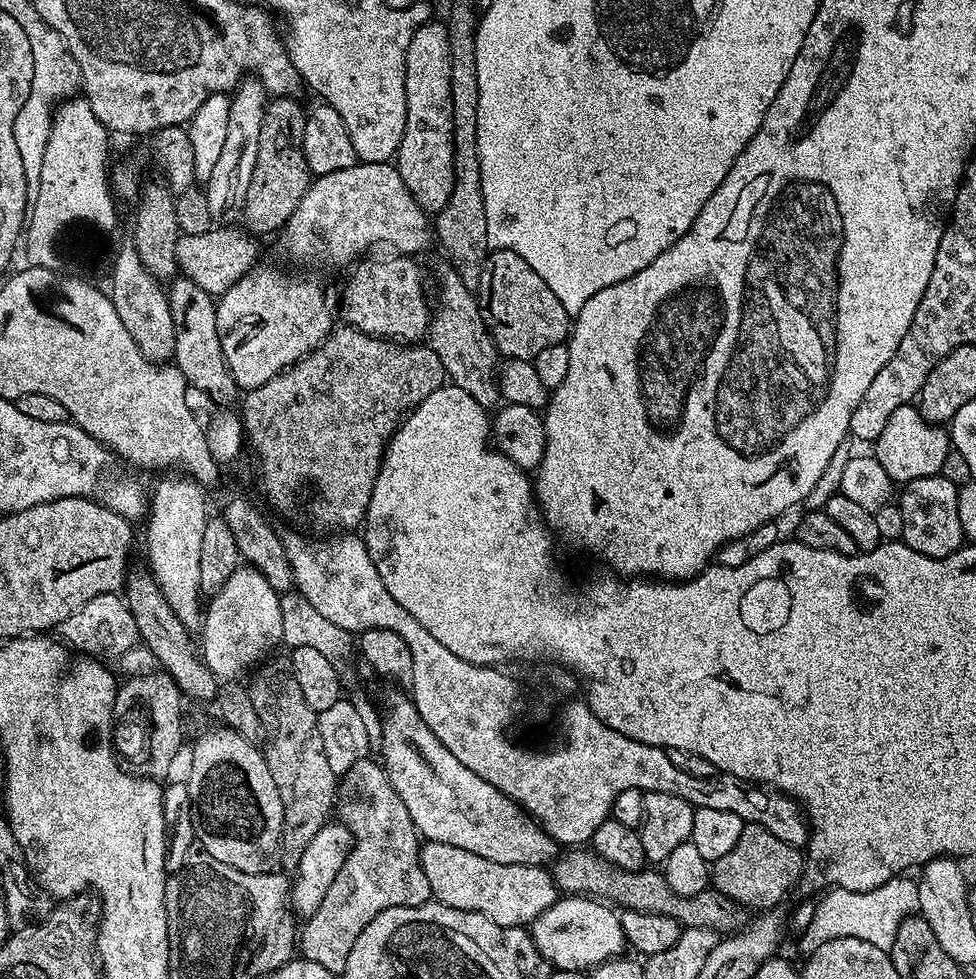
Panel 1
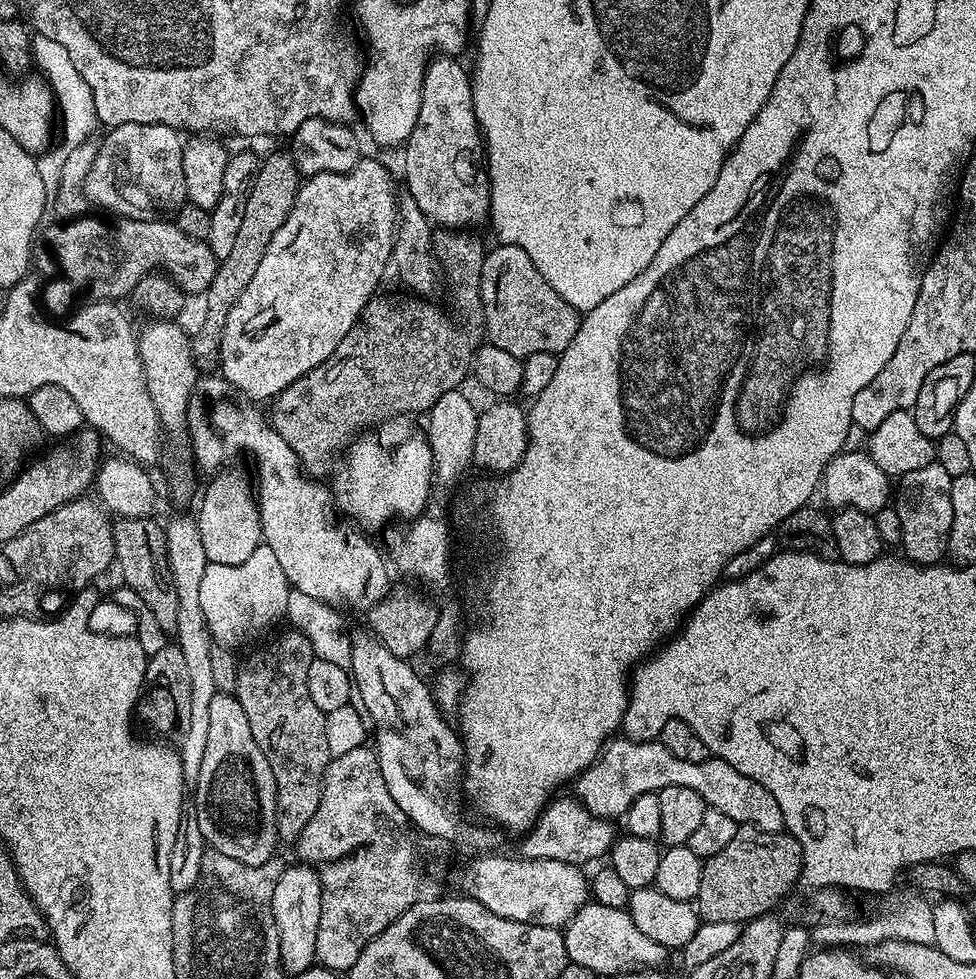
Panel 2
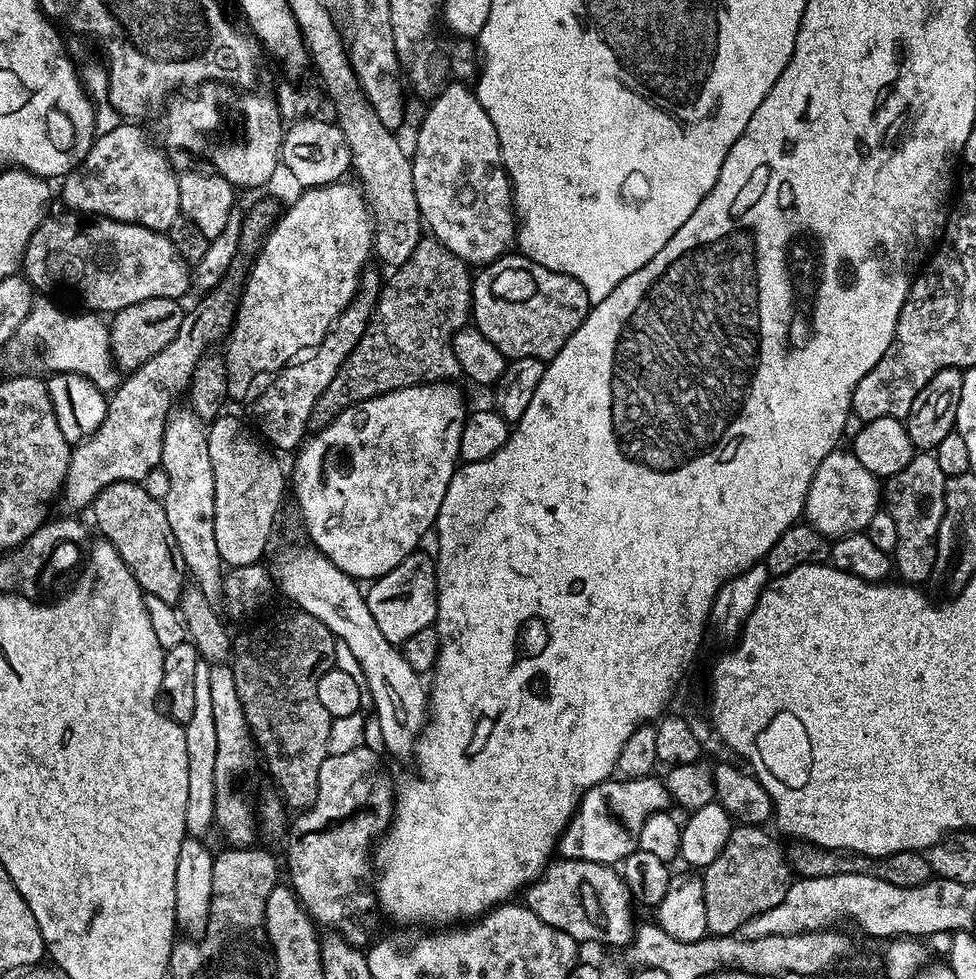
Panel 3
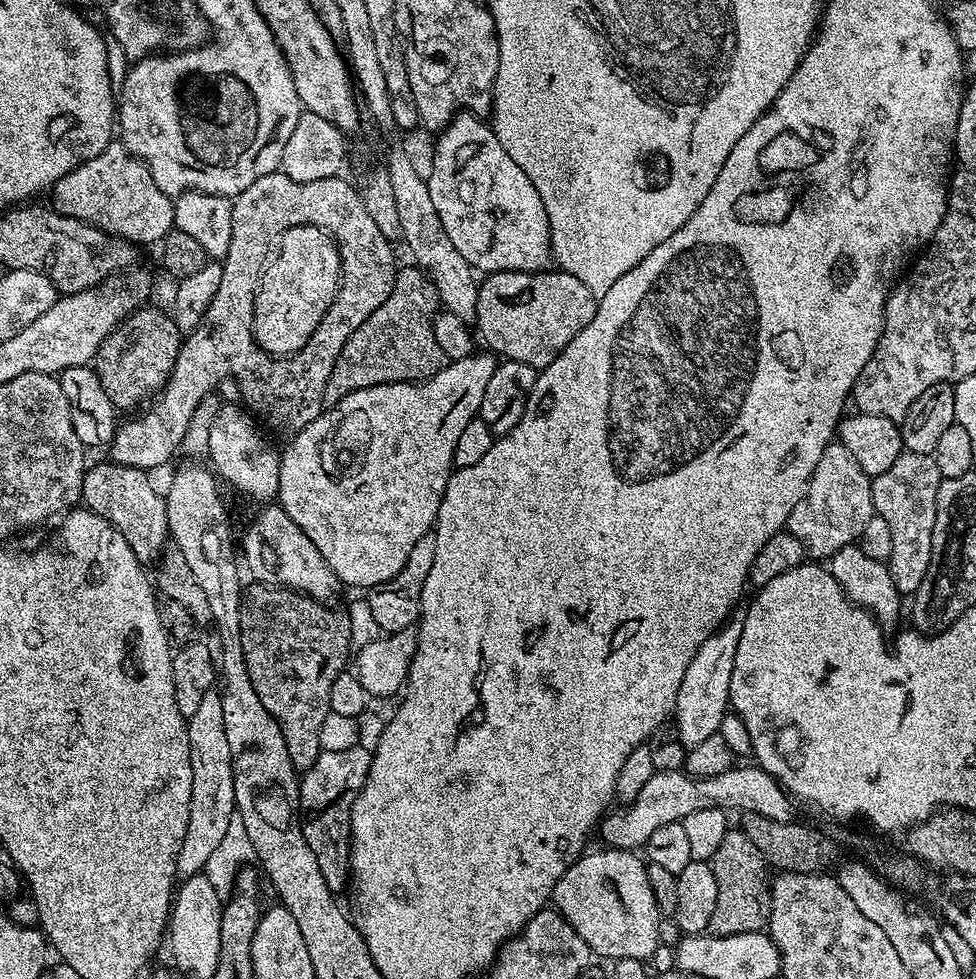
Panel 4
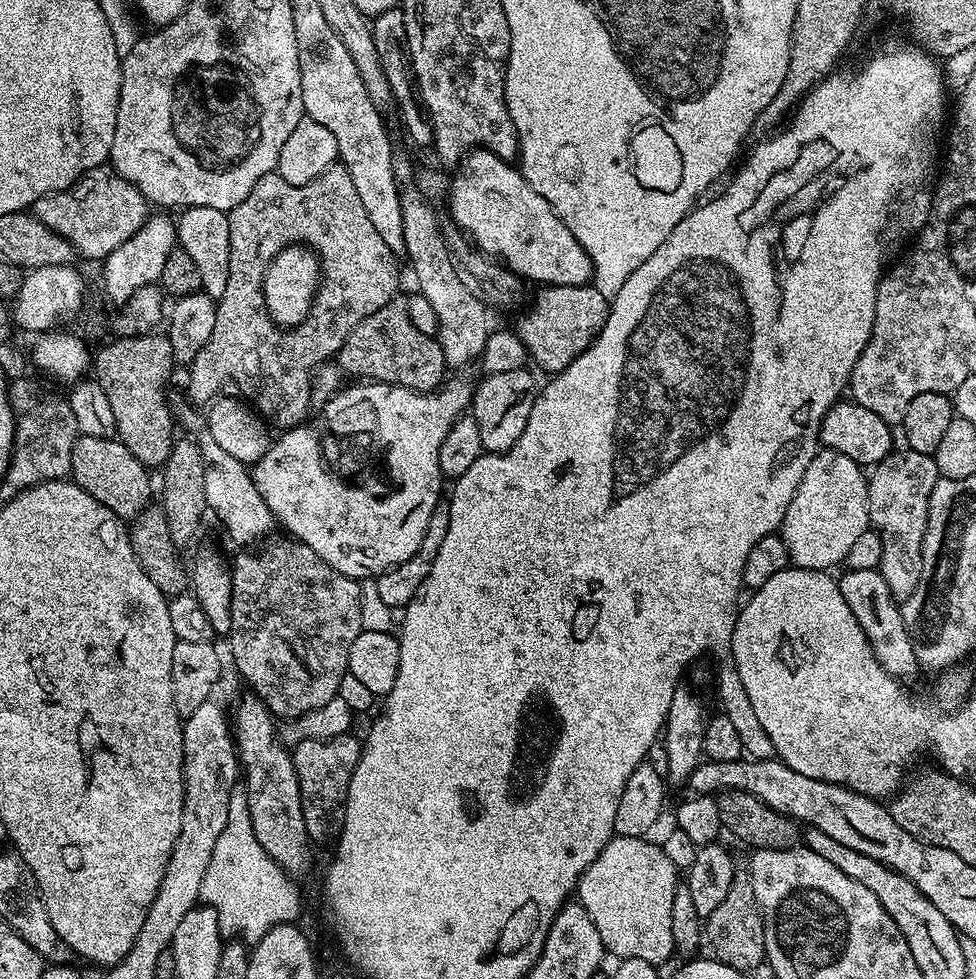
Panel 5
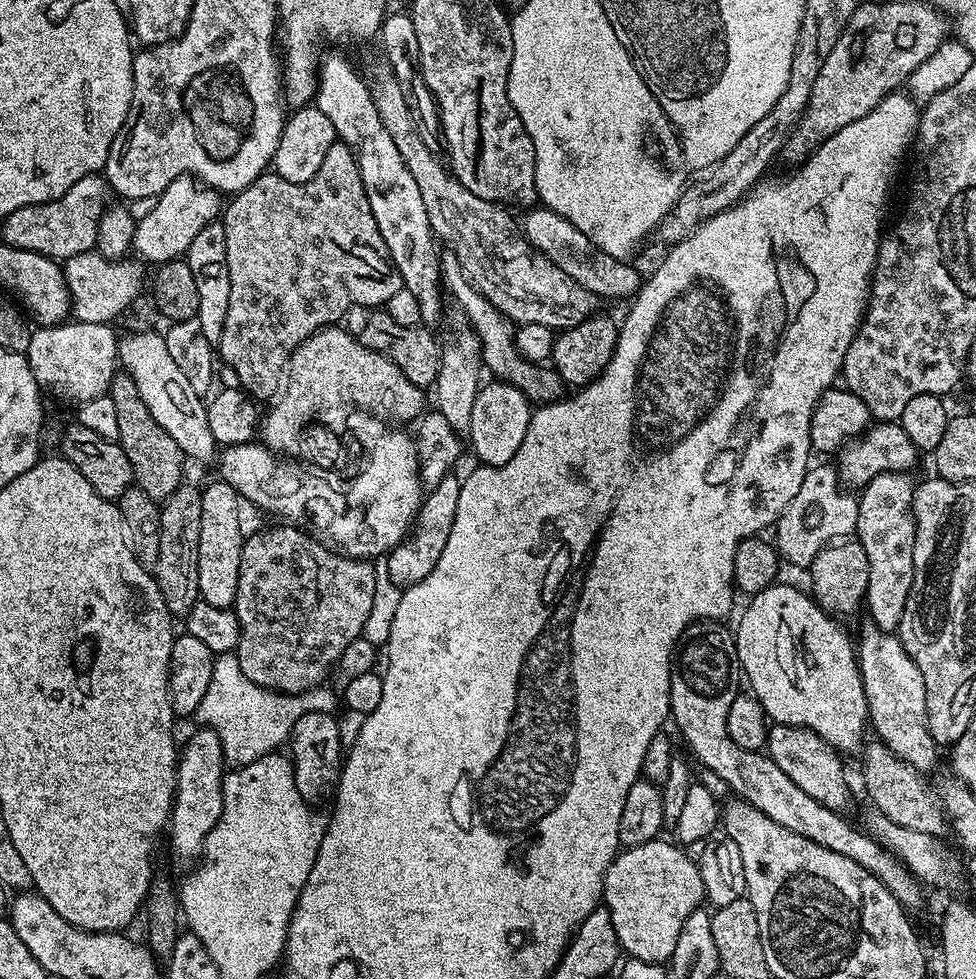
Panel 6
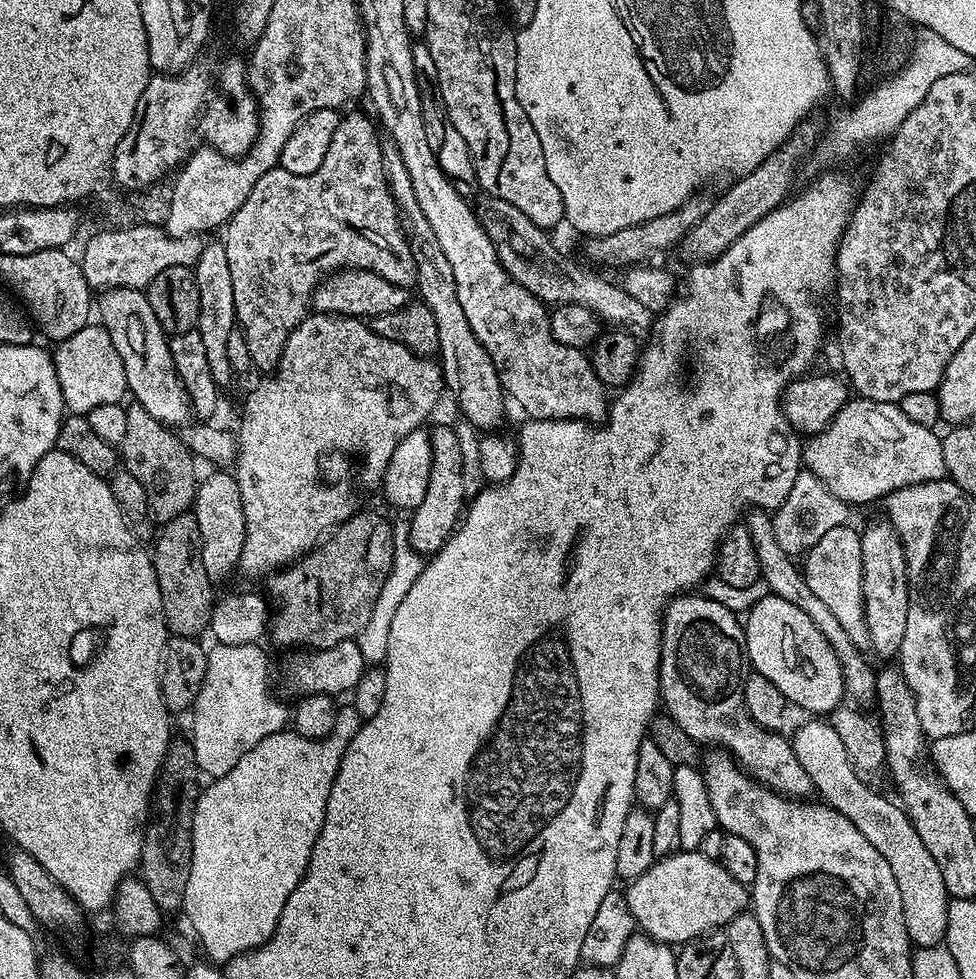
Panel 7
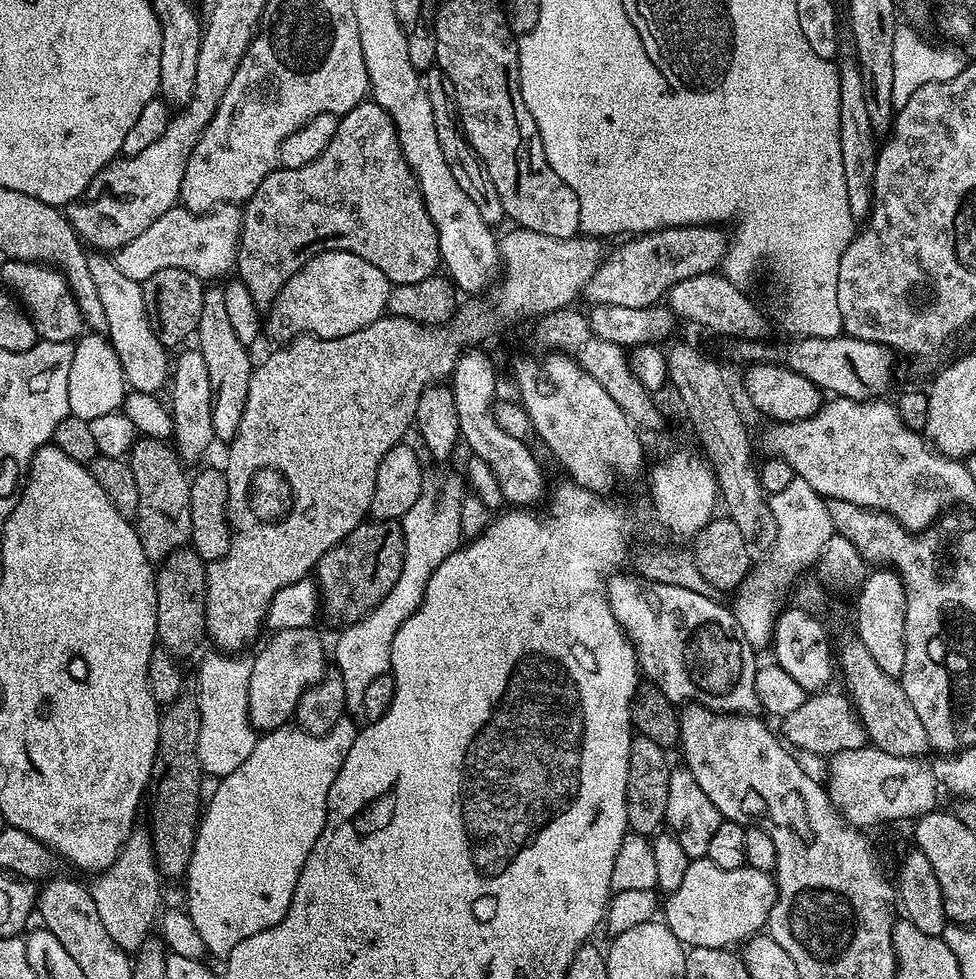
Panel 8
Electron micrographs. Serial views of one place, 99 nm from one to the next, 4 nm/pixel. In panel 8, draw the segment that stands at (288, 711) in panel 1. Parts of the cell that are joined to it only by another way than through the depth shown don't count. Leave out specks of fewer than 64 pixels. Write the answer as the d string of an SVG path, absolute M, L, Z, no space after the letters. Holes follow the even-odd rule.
M369 519L358 525L316 563L314 579L320 590L323 619L339 626L357 624L390 594L390 590L394 590L394 582L398 582L403 565L404 532L400 529L400 520Z

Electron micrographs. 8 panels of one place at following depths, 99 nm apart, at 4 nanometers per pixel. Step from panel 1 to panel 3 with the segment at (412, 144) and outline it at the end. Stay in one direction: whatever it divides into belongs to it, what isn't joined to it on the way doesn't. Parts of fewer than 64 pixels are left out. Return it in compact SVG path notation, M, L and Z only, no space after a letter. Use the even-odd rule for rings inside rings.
M449 83L447 88L443 88L442 91L431 97L429 104L432 105L425 110L424 117L420 120L420 129L416 132L416 149L411 149L410 152L412 173L414 174L414 194L418 198L420 219L426 225L427 231L435 236L437 240L442 241L458 258L462 258L465 264L469 266L492 264L499 256L505 255L515 245L518 227L518 217L512 202L512 181L508 179L508 172L502 162L498 130L494 130L494 122L490 122L490 114L486 114L486 110L482 110L482 102L478 102L475 91L467 83Z

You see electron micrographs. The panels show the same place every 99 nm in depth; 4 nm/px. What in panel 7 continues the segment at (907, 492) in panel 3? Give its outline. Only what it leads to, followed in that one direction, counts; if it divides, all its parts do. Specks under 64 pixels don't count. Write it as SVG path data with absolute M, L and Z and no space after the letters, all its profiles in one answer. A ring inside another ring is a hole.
M887 522L872 524L860 532L862 544L862 594L866 627L870 632L871 651L880 656L899 657L902 638L906 634L906 610L908 609L908 563L902 542L896 529Z

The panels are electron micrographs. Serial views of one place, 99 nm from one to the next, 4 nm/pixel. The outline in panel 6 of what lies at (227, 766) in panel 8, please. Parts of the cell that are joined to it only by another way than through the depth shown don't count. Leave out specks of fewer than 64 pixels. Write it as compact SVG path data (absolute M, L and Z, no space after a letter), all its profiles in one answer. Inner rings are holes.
M220 654L216 656L214 662L214 674L210 674L210 687L206 690L206 695L202 697L198 720L203 727L212 728L214 734L218 734L218 742L222 742L225 761L229 765L239 766L277 751L287 741L294 730L294 722L298 722L298 718L315 712L335 713L336 704L338 708L337 693L335 696L328 686L312 688L308 692L277 692L258 686L242 672L242 666L235 654Z

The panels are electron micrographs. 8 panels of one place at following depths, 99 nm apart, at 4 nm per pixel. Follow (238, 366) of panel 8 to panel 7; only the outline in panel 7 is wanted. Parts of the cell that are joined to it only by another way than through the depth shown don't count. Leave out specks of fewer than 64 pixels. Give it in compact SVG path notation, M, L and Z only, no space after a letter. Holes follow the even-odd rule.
M205 243L194 271L198 282L198 322L194 330L202 334L202 343L206 349L206 358L210 361L210 374L214 374L214 382L218 386L224 386L233 383L234 380L230 357L226 354L226 338L237 327L237 322L234 310L234 285L230 279L230 262L226 259L223 243Z

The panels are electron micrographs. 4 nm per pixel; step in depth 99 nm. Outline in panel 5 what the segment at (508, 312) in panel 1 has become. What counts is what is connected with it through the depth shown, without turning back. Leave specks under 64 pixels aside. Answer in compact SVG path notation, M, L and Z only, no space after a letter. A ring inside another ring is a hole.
M591 283L578 286L549 284L541 287L532 300L528 313L514 325L524 343L525 353L547 374L566 370L596 340L608 317L609 297L603 296Z

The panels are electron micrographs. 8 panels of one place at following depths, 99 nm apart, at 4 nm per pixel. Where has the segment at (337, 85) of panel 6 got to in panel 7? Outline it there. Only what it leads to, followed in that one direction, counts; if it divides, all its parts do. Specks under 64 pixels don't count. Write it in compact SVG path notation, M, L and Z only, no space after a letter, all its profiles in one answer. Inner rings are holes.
M391 142L383 145L384 172L388 176L388 190L392 201L400 214L400 222L408 245L412 248L416 263L415 291L420 291L419 299L434 314L438 328L438 363L444 373L444 382L449 393L456 395L456 404L460 407L460 416L481 433L488 434L500 424L504 416L504 400L506 393L500 385L498 370L494 370L494 362L490 362L490 354L482 350L482 342L474 338L474 330L470 330L470 322L466 322L466 314L462 310L462 302L458 302L458 286L454 282L454 269L446 258L434 230L430 230L430 222L426 222L426 214L422 214L418 206L418 198L414 198L414 185L410 182L410 174L406 174L406 165L402 162L402 154Z

